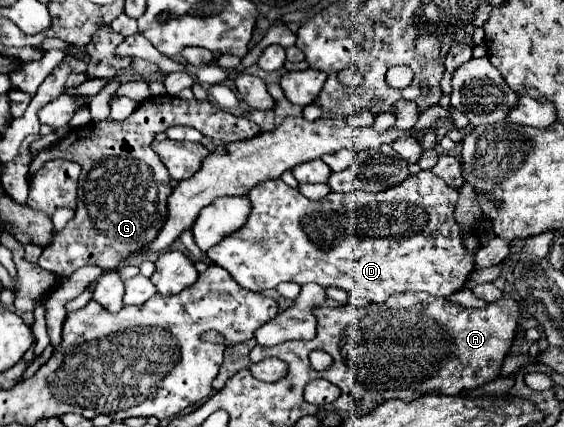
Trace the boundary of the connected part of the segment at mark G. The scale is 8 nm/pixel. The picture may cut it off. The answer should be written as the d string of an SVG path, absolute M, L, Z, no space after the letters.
M172 95L148 97L122 123L106 119L82 129L72 129L56 143L56 147L42 149L30 165L30 175L52 157L62 157L82 165L78 181L80 209L76 209L76 217L54 237L52 245L42 251L38 259L42 269L64 277L82 265L118 269L132 253L142 251L150 241L154 241L154 235L158 235L158 229L166 223L166 201L172 187L168 169L162 165L158 155L150 151L150 143L156 133L174 125L196 127L202 135L224 143L246 141L260 133L256 123L246 117L234 117L210 101L182 101Z

